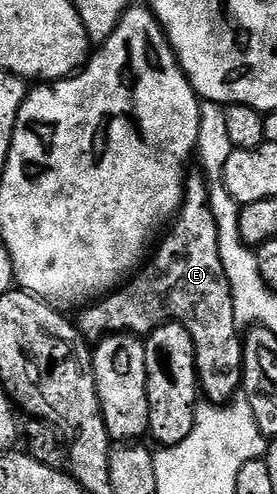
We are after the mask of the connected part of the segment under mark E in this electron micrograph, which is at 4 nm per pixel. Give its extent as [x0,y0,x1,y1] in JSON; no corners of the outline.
[74,174,244,404]

